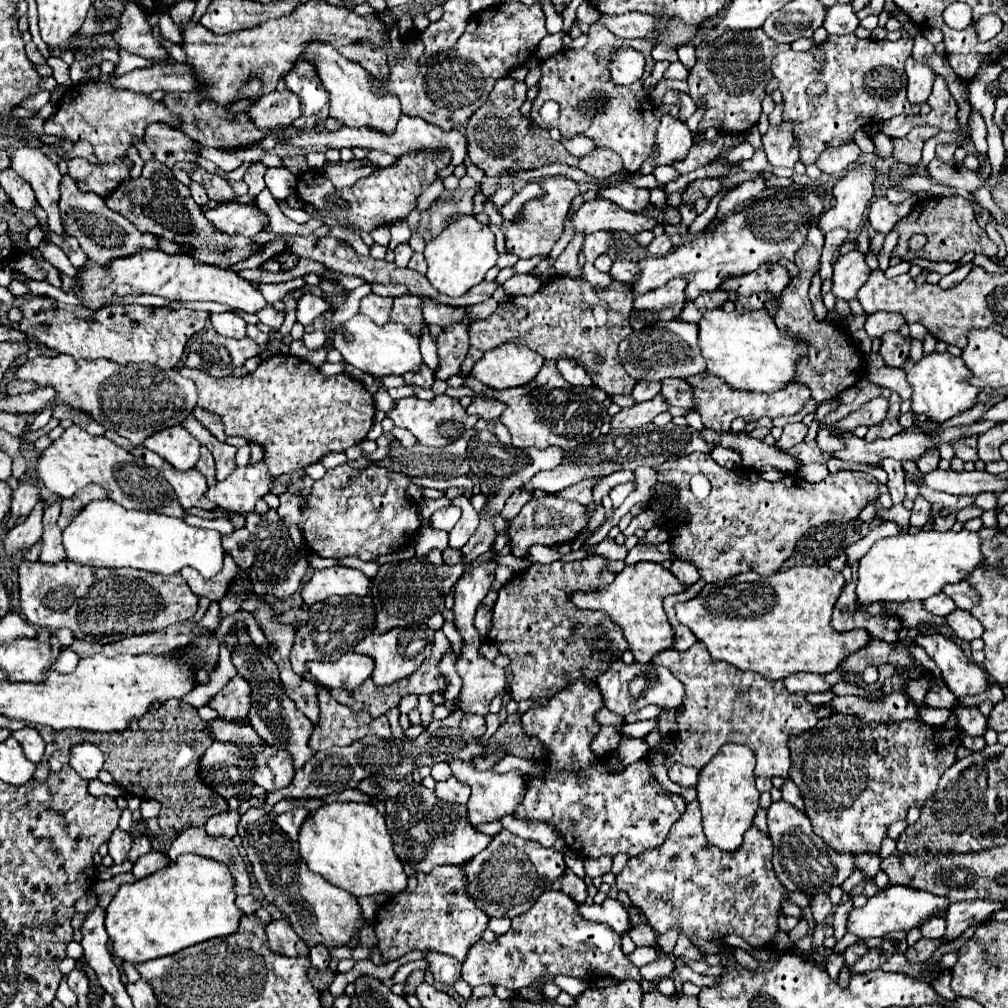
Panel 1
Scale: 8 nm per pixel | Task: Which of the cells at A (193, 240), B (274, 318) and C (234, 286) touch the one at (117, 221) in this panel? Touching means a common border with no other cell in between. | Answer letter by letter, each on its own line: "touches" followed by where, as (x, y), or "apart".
A: touches (127, 219)
B: apart
C: touches (121, 256)

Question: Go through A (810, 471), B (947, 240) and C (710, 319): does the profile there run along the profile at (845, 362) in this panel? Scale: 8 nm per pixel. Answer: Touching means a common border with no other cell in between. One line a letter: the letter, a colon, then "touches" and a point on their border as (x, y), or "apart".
A: apart
B: apart
C: touches (797, 336)

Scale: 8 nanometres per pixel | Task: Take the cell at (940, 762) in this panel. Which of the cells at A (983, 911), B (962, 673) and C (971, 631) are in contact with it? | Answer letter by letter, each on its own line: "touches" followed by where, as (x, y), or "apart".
A: apart
B: apart
C: apart

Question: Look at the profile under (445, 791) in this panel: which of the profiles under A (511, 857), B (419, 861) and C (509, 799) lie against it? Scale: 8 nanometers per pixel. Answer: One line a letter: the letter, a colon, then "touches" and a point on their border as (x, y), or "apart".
A: apart
B: touches (446, 800)
C: touches (464, 783)

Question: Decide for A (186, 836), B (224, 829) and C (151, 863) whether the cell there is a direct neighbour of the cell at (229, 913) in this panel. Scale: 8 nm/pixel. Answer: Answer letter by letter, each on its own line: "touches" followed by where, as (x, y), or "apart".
A: touches (215, 860)
B: apart
C: touches (155, 871)

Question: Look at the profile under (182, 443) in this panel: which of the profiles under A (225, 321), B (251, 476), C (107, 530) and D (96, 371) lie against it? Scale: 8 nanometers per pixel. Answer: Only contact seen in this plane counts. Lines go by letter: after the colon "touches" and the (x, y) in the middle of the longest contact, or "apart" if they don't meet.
A: apart
B: apart
C: apart
D: touches (161, 431)

